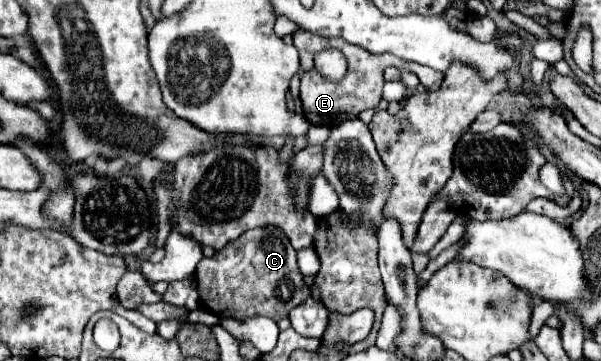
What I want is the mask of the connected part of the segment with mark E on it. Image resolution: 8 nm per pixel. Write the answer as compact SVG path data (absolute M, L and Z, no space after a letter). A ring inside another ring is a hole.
M297 31L293 33L293 45L297 49L305 49L309 53L319 53L323 49L339 49L345 59L347 59L347 73L339 83L333 83L315 70L302 73L300 77L299 98L303 103L303 115L309 123L313 125L325 125L325 127L335 127L335 123L343 123L347 119L357 117L361 111L365 109L375 109L381 101L381 91L383 91L383 69L389 65L395 67L405 67L409 71L413 71L421 85L427 87L427 91L437 91L441 87L443 75L431 67L423 67L419 63L411 63L405 59L399 59L391 53L383 53L383 55L371 55L369 51L363 51L363 47L351 45L345 39L327 39L327 37L319 37L319 35L311 35L309 31Z

